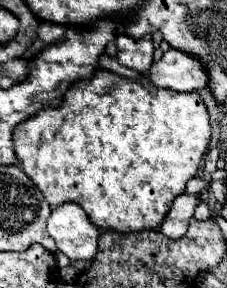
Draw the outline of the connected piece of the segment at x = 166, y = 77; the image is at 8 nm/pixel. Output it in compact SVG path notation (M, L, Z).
M176 48L164 52L162 62L154 62L148 76L156 86L176 92L200 92L208 86L208 70L204 62Z

